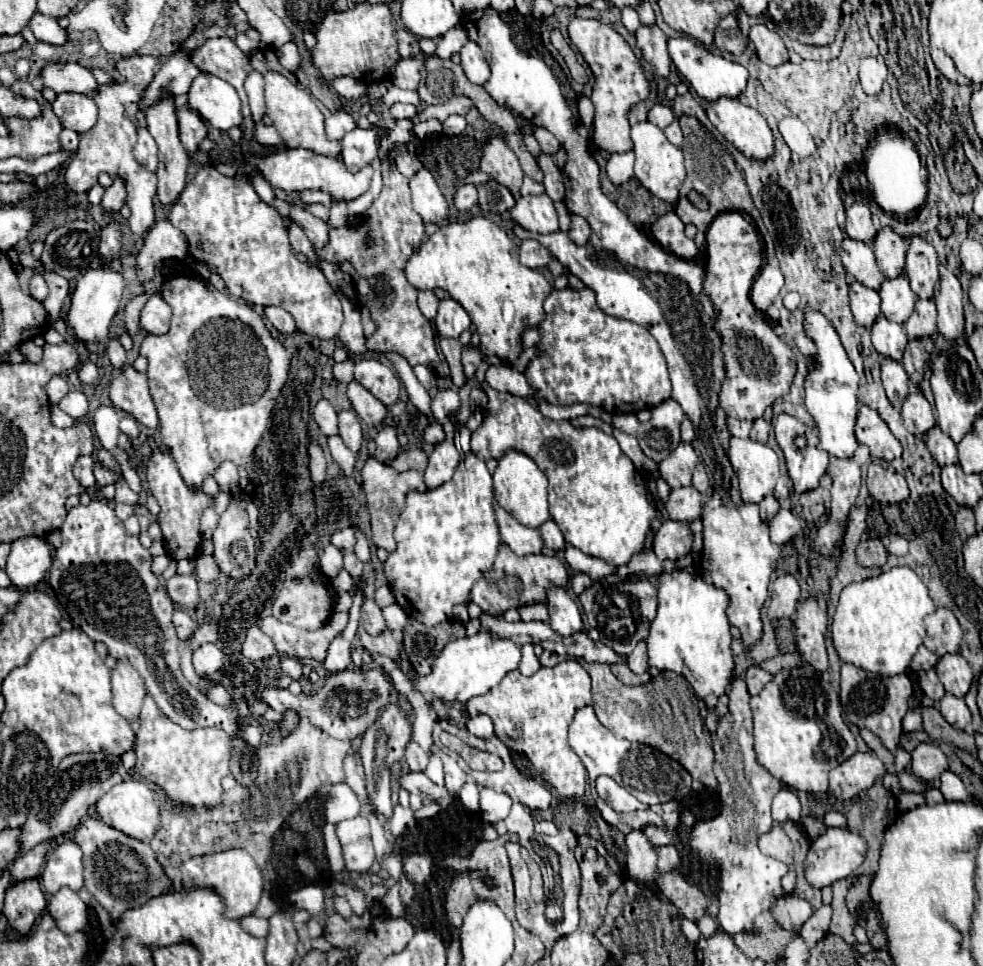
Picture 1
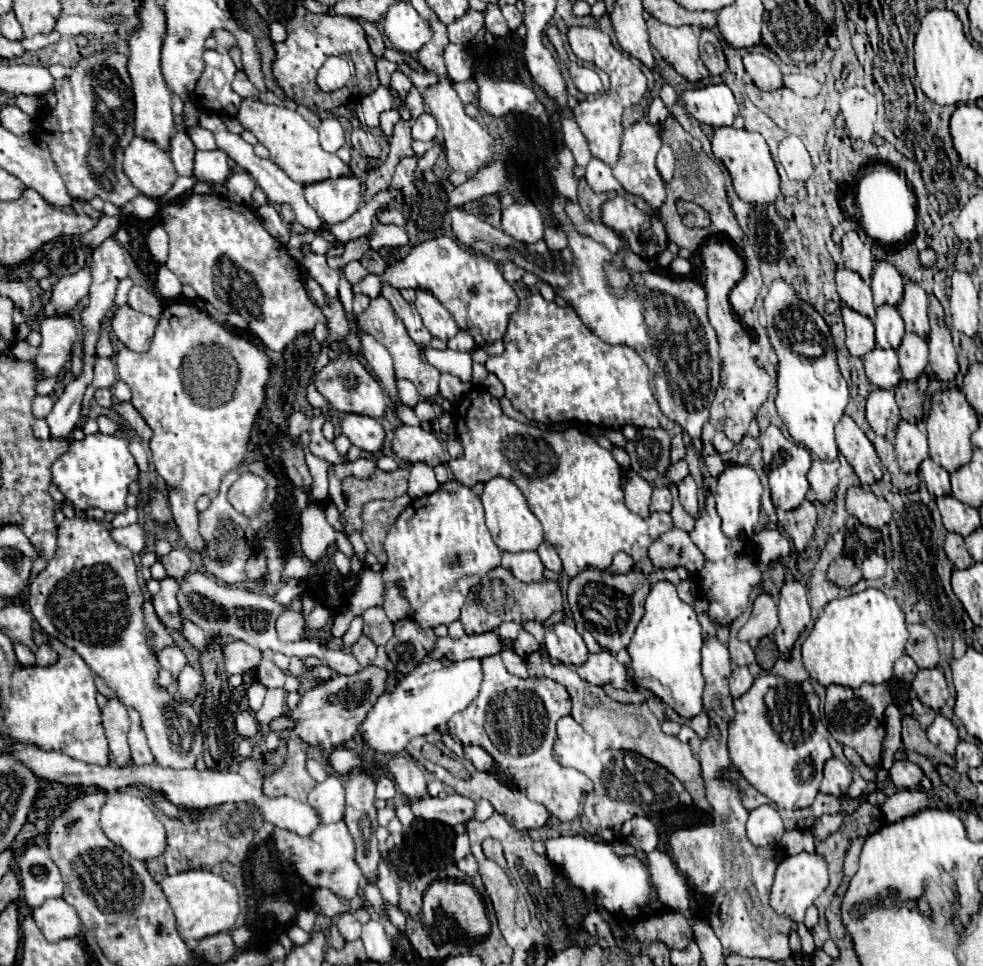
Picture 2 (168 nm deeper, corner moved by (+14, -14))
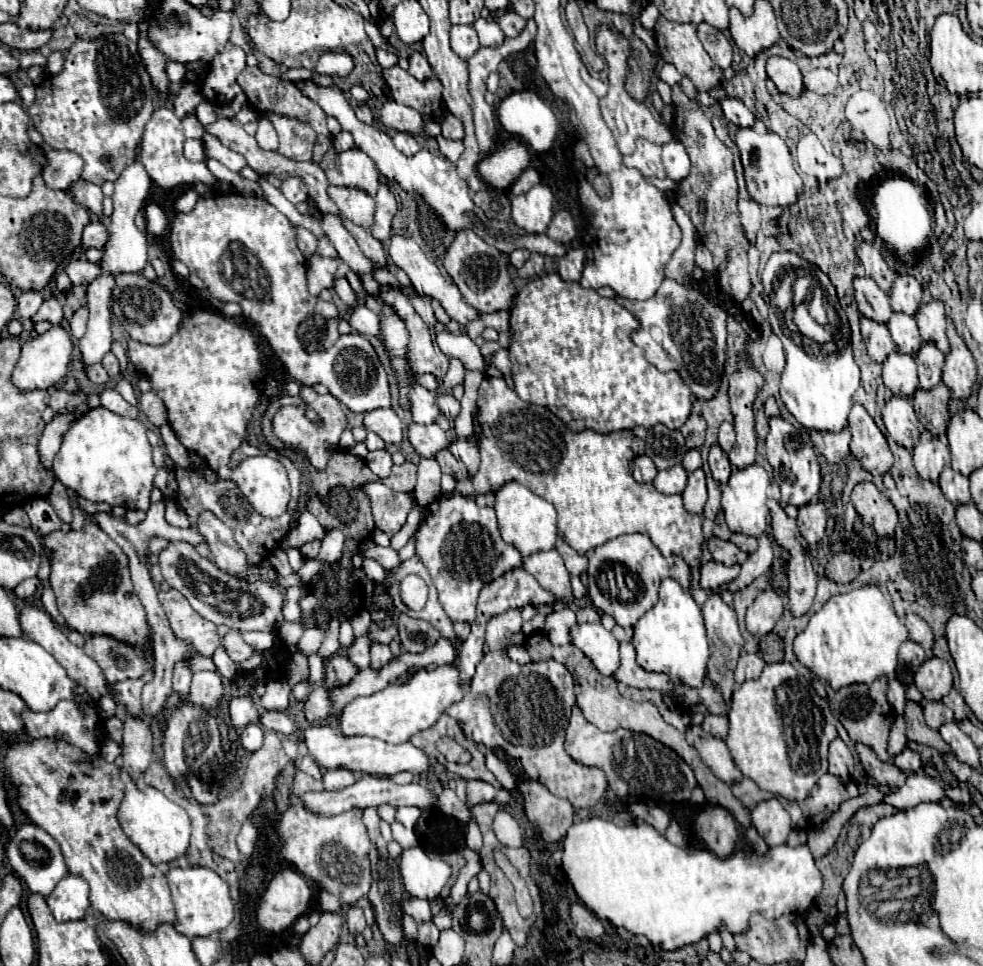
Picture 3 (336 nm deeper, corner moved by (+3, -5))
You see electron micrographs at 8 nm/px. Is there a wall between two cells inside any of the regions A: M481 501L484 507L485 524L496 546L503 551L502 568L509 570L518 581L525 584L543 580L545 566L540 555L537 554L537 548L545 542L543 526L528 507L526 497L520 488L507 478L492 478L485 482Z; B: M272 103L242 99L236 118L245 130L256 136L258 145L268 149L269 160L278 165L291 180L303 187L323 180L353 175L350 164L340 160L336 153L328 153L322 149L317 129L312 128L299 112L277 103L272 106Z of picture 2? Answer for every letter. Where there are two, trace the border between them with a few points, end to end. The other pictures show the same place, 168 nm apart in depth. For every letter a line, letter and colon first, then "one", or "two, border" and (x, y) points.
A: two, border (536, 551), (519, 551), (503, 552)
B: one

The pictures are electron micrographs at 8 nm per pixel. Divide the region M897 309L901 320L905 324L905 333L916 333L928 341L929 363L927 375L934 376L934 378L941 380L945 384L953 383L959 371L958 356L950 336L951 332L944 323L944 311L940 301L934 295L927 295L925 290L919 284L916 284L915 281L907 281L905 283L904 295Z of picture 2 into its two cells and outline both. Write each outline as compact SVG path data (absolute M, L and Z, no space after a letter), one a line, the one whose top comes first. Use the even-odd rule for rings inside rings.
M915 281L905 283L904 295L897 309L905 324L905 333L916 333L927 339L931 329L928 316L929 295L919 284Z
M929 295L928 309L929 336L929 363L927 375L934 376L941 382L953 383L958 374L958 356L953 345L951 332L944 323L944 311L940 301L934 295Z

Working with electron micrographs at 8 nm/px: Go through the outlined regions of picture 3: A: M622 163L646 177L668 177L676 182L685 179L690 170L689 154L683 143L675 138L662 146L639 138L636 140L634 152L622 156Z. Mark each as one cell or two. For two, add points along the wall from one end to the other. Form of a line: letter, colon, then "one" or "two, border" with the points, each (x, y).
A: two, border (662, 146), (661, 161), (667, 176)

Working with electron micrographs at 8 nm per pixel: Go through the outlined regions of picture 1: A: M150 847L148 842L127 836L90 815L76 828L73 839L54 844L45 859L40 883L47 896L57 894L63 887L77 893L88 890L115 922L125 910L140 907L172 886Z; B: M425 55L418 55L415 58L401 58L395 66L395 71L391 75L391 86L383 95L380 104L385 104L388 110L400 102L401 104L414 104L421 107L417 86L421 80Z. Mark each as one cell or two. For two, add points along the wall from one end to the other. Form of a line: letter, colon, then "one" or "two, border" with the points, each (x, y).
A: two, border (73, 839), (82, 853), (84, 889)
B: two, border (391, 85), (393, 83), (401, 88), (416, 90)

